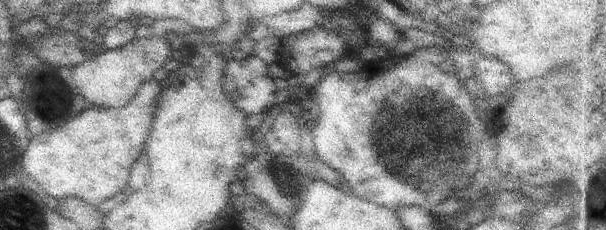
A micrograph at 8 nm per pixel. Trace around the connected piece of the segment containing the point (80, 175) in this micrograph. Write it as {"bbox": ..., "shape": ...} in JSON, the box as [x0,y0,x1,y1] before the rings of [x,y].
{"bbox":[22,78,163,207],"shape":[[[153,78],[145,82],[135,98],[122,108],[93,106],[59,125],[45,138],[30,136],[29,148],[22,160],[25,172],[51,196],[51,203],[79,196],[87,204],[99,207],[127,189],[131,168],[145,153],[157,116],[157,102],[163,92],[160,82]]]}

